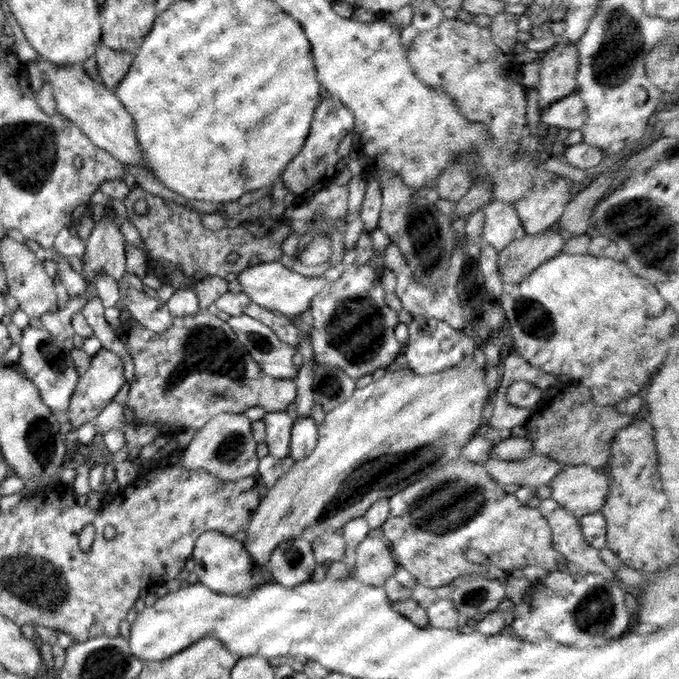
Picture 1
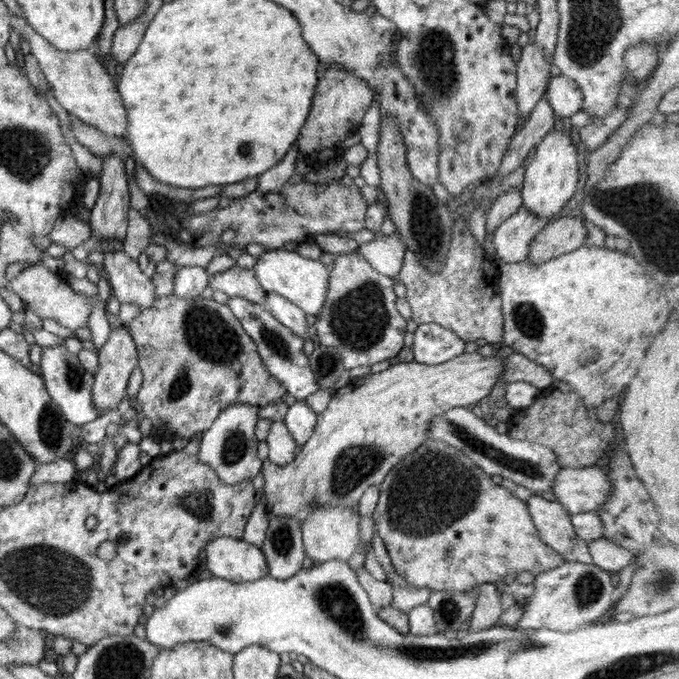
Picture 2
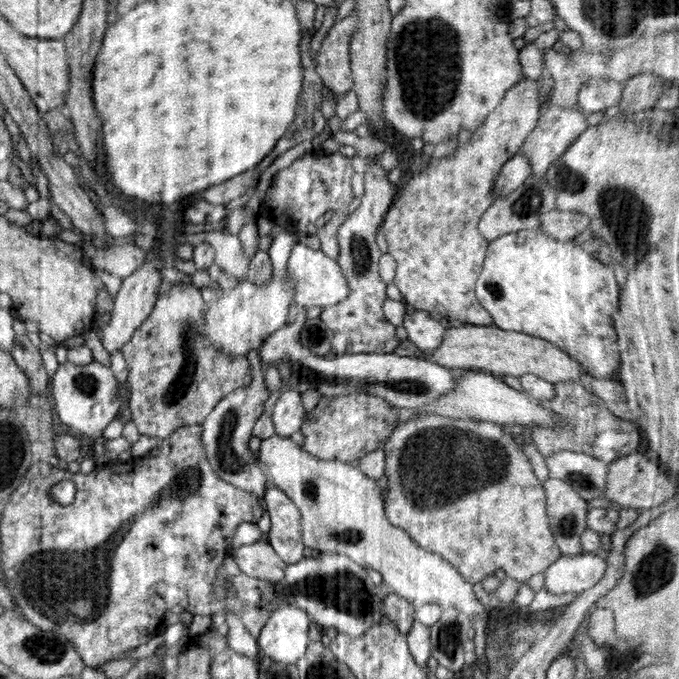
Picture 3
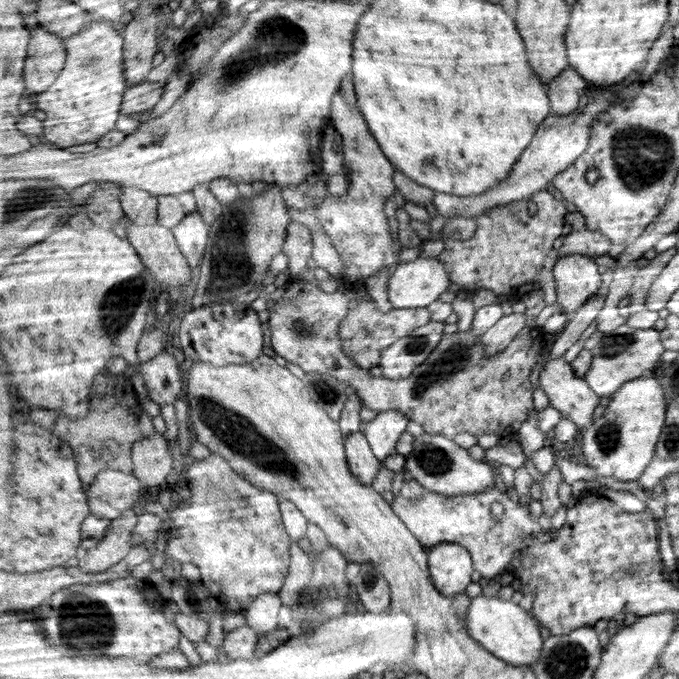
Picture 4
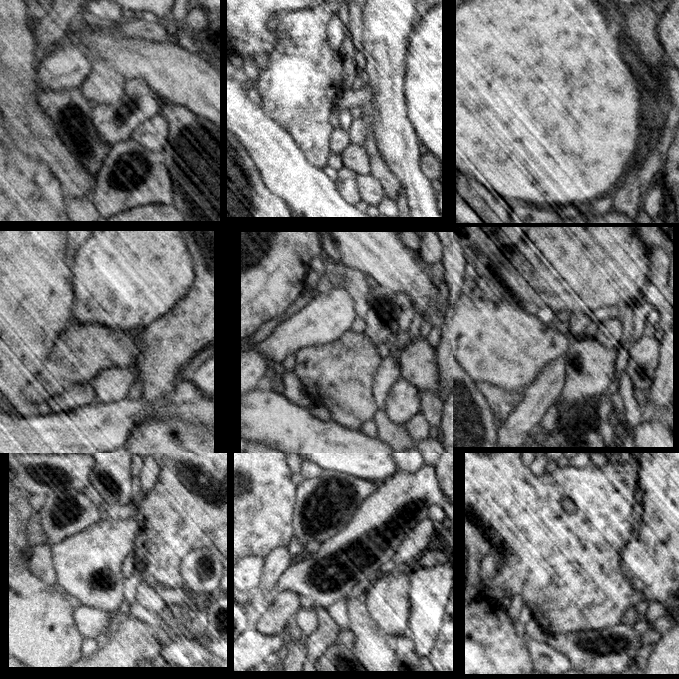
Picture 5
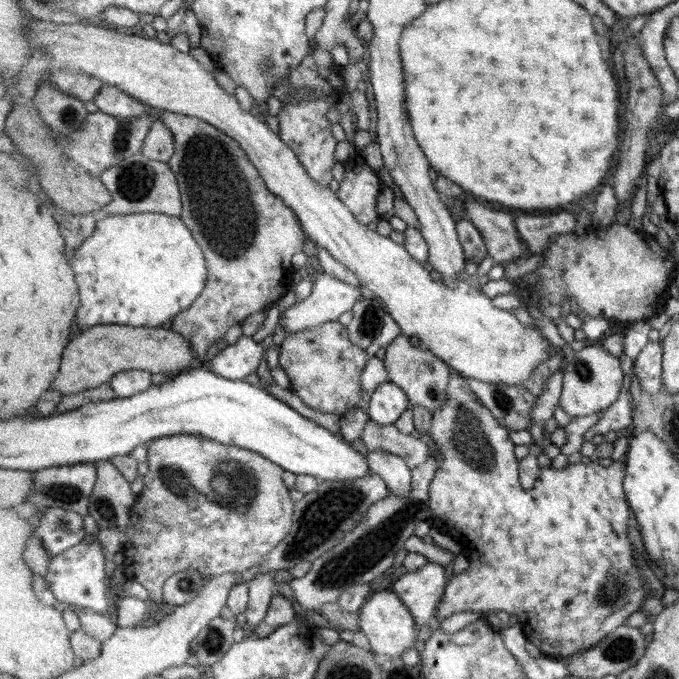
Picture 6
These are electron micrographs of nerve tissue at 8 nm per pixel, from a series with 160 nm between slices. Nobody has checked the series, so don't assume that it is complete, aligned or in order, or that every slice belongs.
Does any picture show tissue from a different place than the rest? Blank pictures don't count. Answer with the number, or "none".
none

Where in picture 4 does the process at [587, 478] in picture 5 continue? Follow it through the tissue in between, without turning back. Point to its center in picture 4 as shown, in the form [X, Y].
[597, 564]

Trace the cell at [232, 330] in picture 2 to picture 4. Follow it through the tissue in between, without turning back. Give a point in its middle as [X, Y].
[452, 392]

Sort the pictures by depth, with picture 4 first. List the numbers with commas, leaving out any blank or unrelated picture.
4, 1, 2, 3, 6, 5

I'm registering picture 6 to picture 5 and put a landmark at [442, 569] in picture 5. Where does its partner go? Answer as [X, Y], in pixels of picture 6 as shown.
[434, 577]

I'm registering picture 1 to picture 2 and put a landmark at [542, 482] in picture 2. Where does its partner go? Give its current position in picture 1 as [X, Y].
[559, 483]

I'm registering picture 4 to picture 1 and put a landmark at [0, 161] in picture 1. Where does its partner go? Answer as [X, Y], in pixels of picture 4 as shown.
[675, 172]

